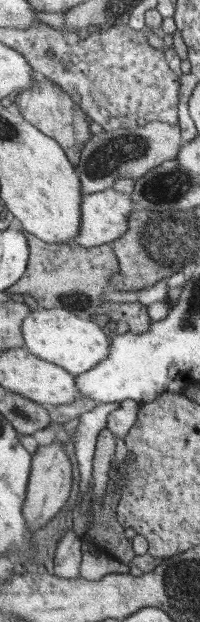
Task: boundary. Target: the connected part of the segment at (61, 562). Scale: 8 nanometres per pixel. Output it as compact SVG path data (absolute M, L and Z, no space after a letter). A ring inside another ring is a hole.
M68 530L57 544L54 557L54 572L56 576L78 578L83 557L83 542Z

